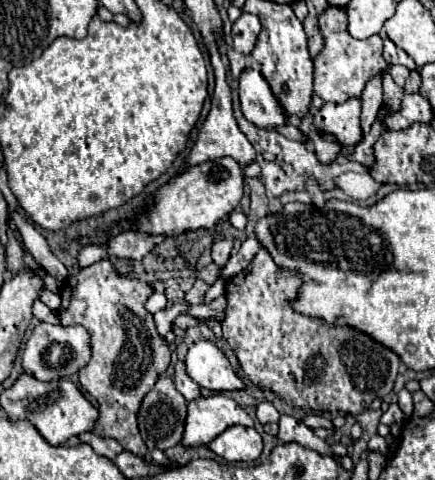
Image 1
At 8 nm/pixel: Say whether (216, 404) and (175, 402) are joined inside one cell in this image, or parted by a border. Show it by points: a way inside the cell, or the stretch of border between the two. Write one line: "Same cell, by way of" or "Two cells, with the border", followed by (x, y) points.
Two cells, with the border (180, 443), (183, 431), (185, 430), (185, 419), (187, 418), (188, 402)

